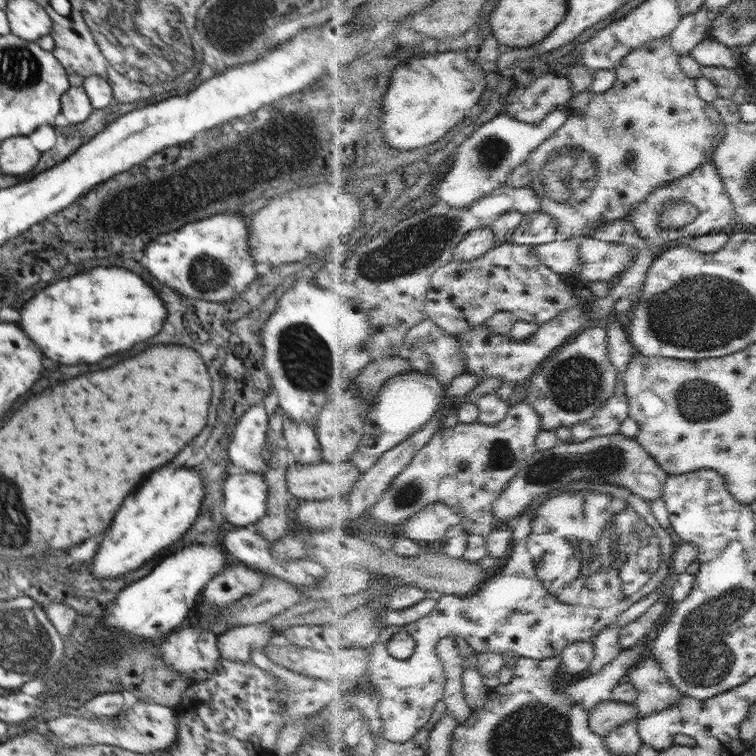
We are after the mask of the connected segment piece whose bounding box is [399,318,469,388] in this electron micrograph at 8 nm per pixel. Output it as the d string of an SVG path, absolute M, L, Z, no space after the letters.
M424 319L417 324L406 337L400 356L409 360L416 371L438 376L442 384L448 388L456 380L467 372L469 363L462 343L457 336L447 334L432 319Z

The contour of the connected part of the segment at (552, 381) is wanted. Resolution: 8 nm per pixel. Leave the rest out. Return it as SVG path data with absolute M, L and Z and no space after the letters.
M606 326L586 328L574 342L564 345L543 364L542 374L532 376L529 401L543 417L543 430L573 427L591 419L615 395L619 372L611 361L610 332Z

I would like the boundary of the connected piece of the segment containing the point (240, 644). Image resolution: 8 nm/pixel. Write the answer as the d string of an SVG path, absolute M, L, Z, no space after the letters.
M265 624L242 625L218 636L217 647L222 659L250 663L251 652L257 648L263 649L272 636Z

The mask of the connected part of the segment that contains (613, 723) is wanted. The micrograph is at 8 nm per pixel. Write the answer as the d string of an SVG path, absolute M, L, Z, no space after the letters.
M610 699L601 702L597 709L591 712L591 727L594 732L607 738L612 730L632 722L639 716L641 716L641 710L637 703Z

